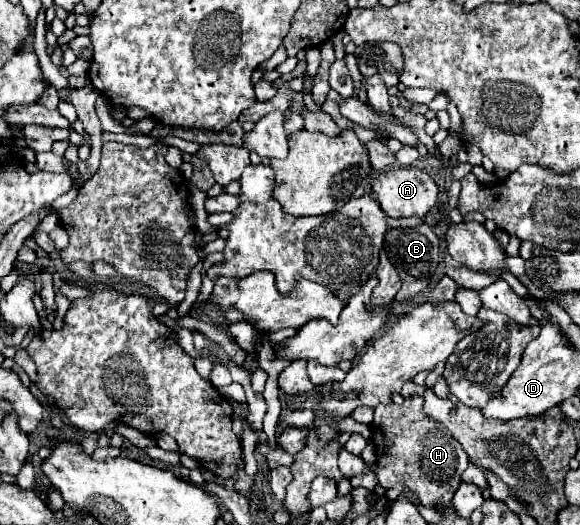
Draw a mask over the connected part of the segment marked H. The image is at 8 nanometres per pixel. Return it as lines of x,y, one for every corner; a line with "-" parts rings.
412,395
404,399
402,405
388,403
374,409
374,421
370,423
370,429
376,445
376,461
380,465
378,483
385,489
391,489
404,479
404,485
418,495
424,507
438,509
452,501
460,485
460,477
470,465
470,459
450,431
426,417
422,407
424,399

